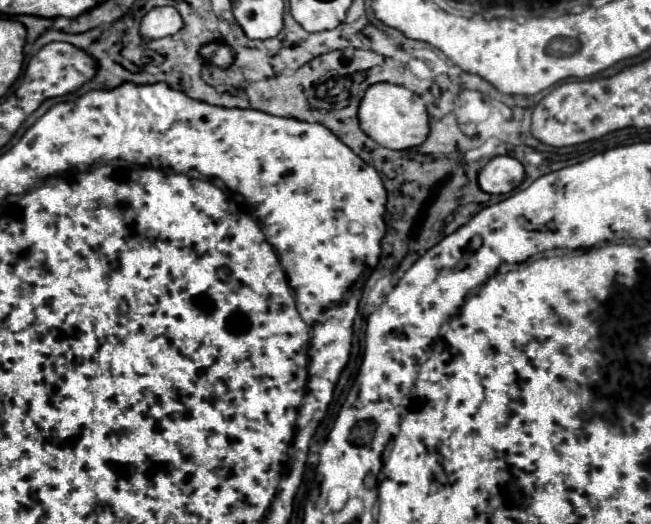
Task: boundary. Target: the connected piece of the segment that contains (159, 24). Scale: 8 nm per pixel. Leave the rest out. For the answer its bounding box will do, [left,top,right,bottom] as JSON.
[140,6,182,40]

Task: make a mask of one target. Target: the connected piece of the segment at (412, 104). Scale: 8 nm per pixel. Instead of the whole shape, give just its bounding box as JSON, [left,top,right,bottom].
[358,82,430,150]

